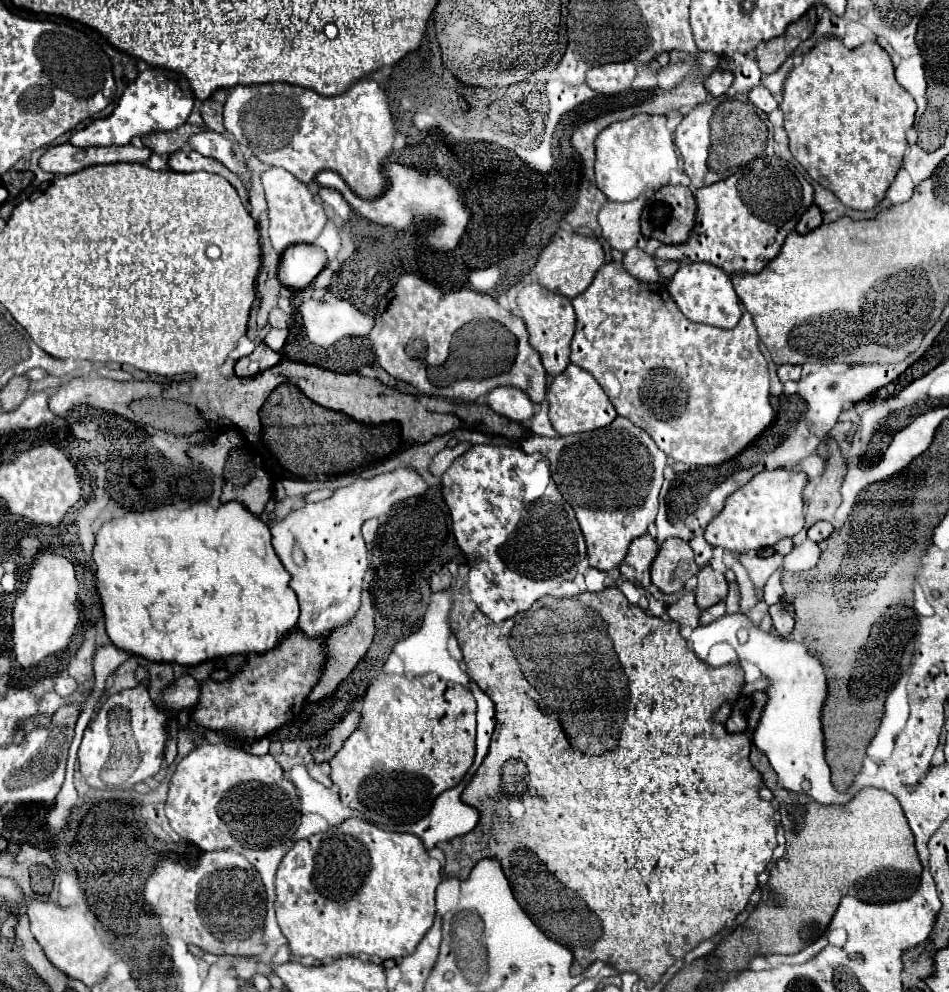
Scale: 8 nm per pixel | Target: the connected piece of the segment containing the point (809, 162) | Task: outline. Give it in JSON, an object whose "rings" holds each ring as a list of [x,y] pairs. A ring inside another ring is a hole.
{"rings":[[[836,38],[818,42],[812,52],[802,58],[802,64],[790,72],[780,110],[784,112],[790,152],[812,180],[836,194],[842,204],[856,210],[872,210],[884,200],[886,190],[902,166],[908,146],[906,132],[912,128],[916,112],[914,98],[894,78],[894,66],[886,50],[876,42],[864,42],[854,50],[848,50]]]}

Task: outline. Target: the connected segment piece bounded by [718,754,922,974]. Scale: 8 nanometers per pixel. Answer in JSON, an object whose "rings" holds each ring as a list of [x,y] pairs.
{"rings":[[[750,754],[750,762],[764,776],[764,784],[772,790],[780,806],[782,826],[786,828],[786,854],[770,872],[768,884],[764,886],[756,910],[750,912],[748,920],[718,944],[726,946],[720,948],[726,952],[726,974],[746,970],[754,956],[796,954],[808,944],[816,942],[828,928],[842,896],[854,896],[862,902],[890,902],[890,896],[906,900],[918,888],[922,874],[922,864],[914,848],[914,834],[906,822],[900,802],[890,792],[864,788],[848,804],[822,806],[804,794],[794,794],[780,788],[776,784],[774,770],[770,770],[770,762],[766,762],[764,754]]]}

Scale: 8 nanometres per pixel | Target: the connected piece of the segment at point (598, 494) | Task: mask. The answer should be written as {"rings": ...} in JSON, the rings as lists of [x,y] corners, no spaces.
{"rings":[[[618,416],[610,426],[586,432],[586,434],[572,434],[572,436],[528,436],[520,440],[520,448],[530,452],[540,452],[550,460],[550,472],[564,494],[564,500],[574,508],[578,524],[584,532],[586,546],[588,546],[588,560],[590,566],[608,572],[618,568],[624,560],[628,546],[634,538],[644,536],[648,526],[654,522],[658,512],[658,492],[662,486],[662,472],[666,468],[666,454],[656,446],[656,442],[638,426],[634,426],[628,418]]]}

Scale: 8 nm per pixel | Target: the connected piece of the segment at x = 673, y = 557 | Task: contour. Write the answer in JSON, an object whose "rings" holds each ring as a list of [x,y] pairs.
{"rings":[[[668,538],[662,546],[660,546],[660,552],[658,556],[654,558],[652,562],[652,584],[656,588],[660,588],[660,592],[664,594],[672,594],[672,592],[678,592],[684,588],[686,580],[696,576],[698,574],[698,566],[694,562],[694,552],[690,550],[690,546],[678,538]]]}

